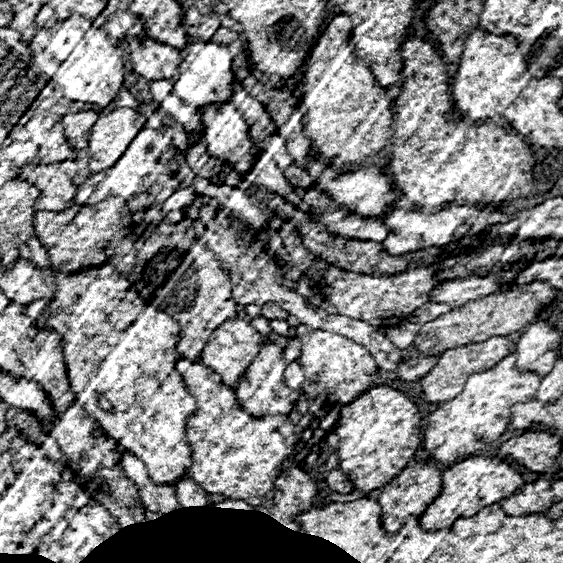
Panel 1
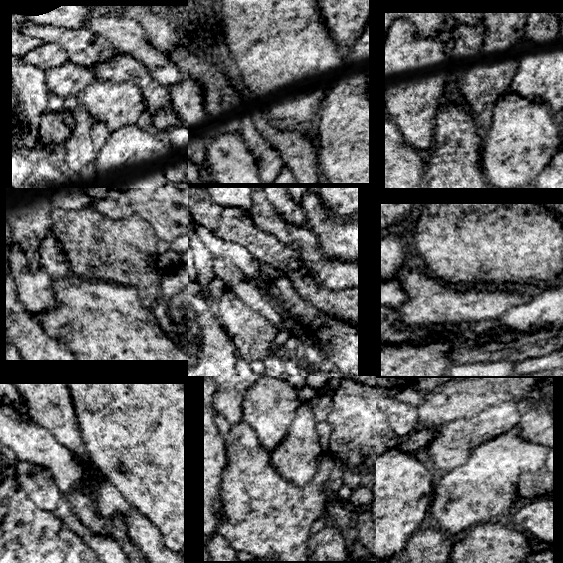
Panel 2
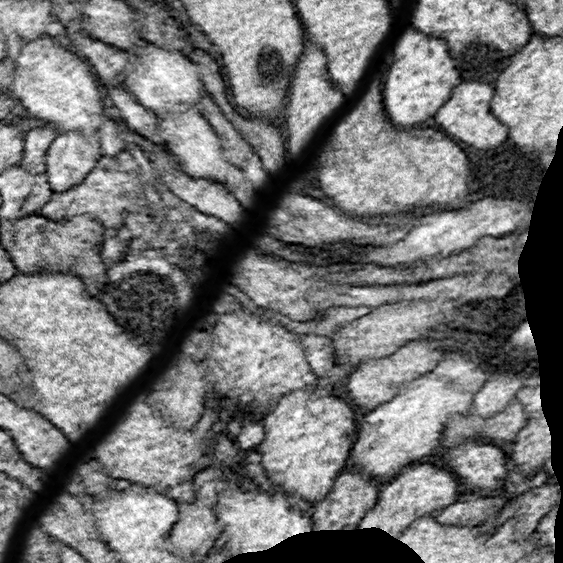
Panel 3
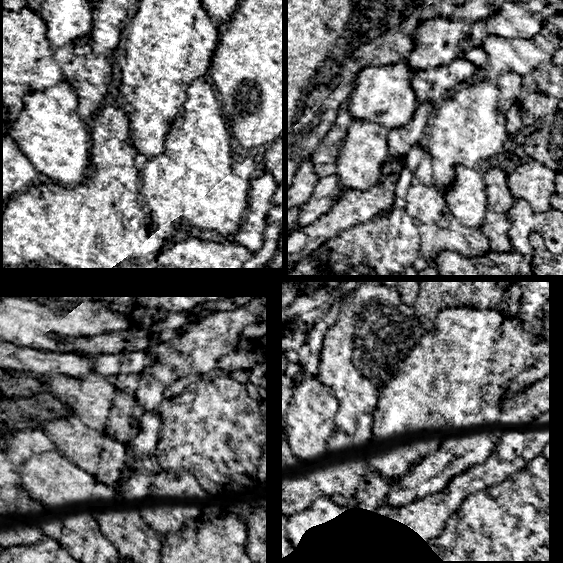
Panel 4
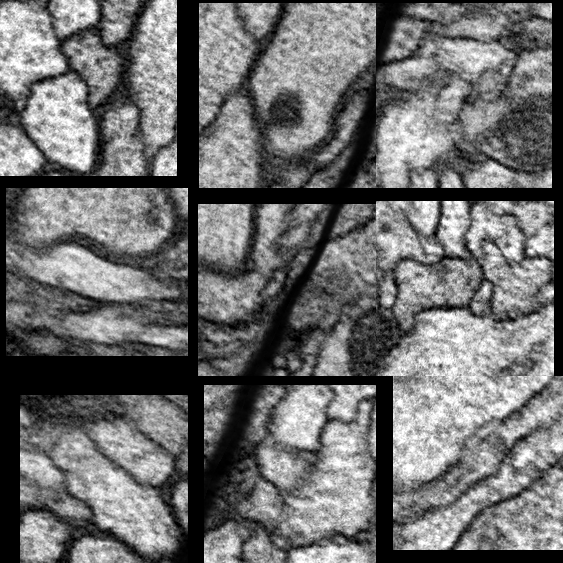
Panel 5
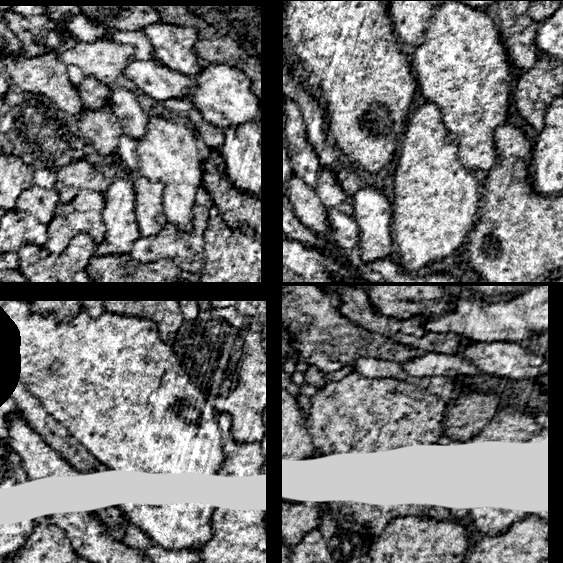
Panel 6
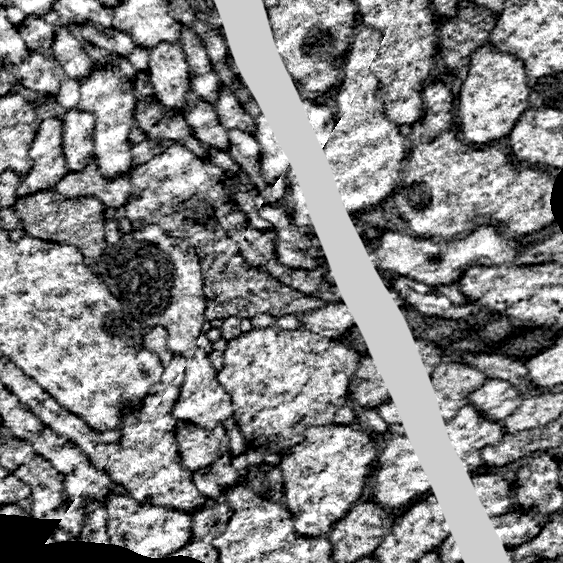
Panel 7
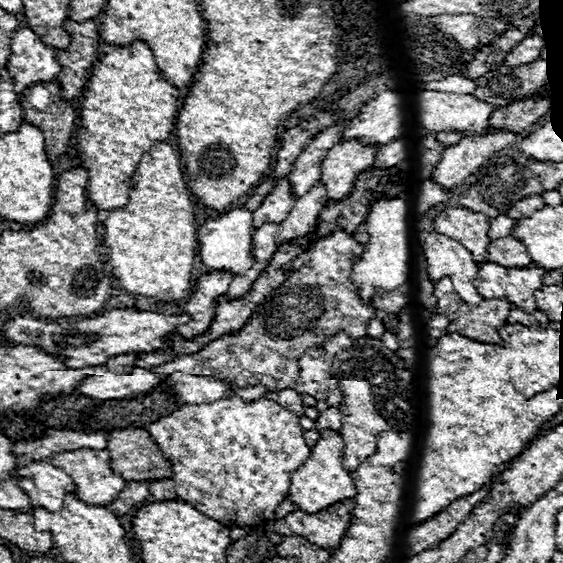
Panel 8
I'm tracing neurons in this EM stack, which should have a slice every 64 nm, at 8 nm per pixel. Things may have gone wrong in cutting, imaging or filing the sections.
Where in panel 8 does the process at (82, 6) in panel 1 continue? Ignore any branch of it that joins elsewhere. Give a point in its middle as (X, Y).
(435, 111)

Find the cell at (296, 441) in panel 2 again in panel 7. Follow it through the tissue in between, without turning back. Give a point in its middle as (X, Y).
(198, 449)

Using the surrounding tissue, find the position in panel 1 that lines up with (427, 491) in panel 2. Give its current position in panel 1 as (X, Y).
(417, 428)

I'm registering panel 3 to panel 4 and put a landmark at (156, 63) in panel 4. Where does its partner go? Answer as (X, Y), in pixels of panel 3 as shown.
(359, 36)

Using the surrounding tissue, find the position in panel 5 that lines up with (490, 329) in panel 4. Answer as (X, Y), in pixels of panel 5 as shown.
(463, 329)

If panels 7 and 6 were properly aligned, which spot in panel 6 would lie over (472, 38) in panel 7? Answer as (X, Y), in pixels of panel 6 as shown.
(549, 92)

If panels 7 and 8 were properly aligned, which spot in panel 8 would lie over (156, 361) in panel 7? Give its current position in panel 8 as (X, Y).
(393, 467)

